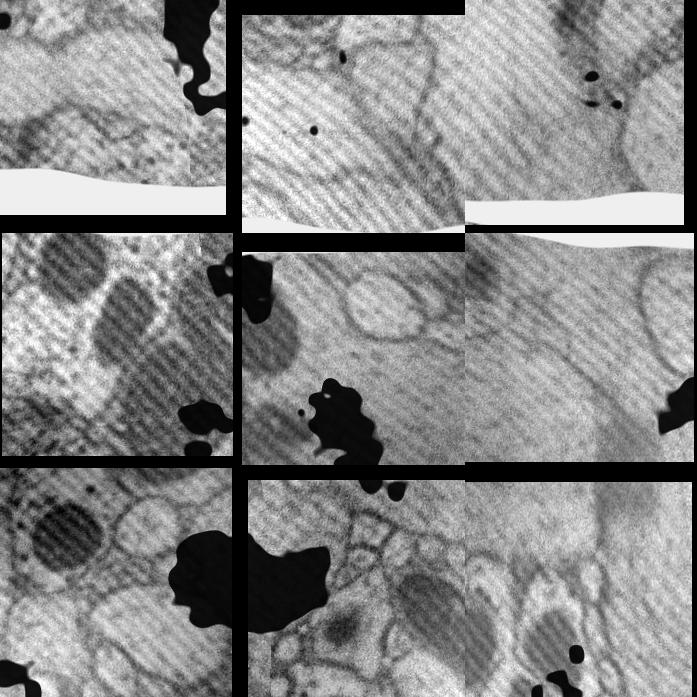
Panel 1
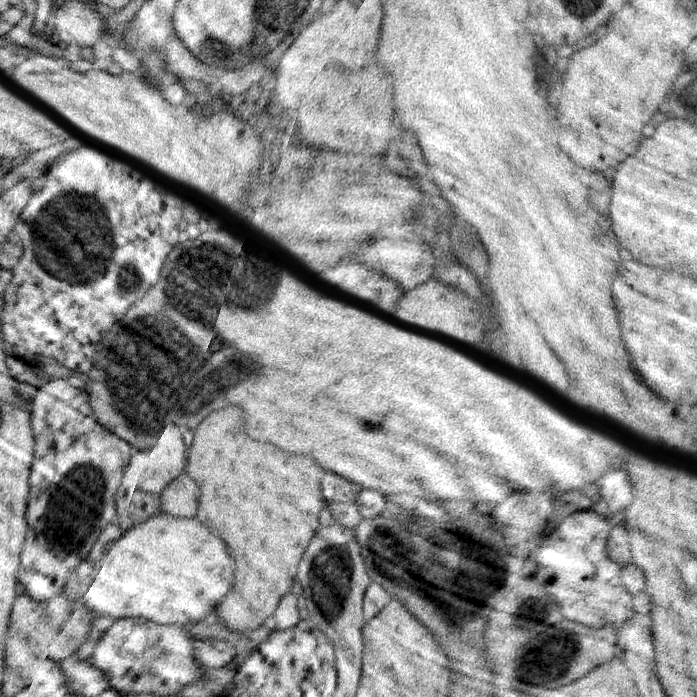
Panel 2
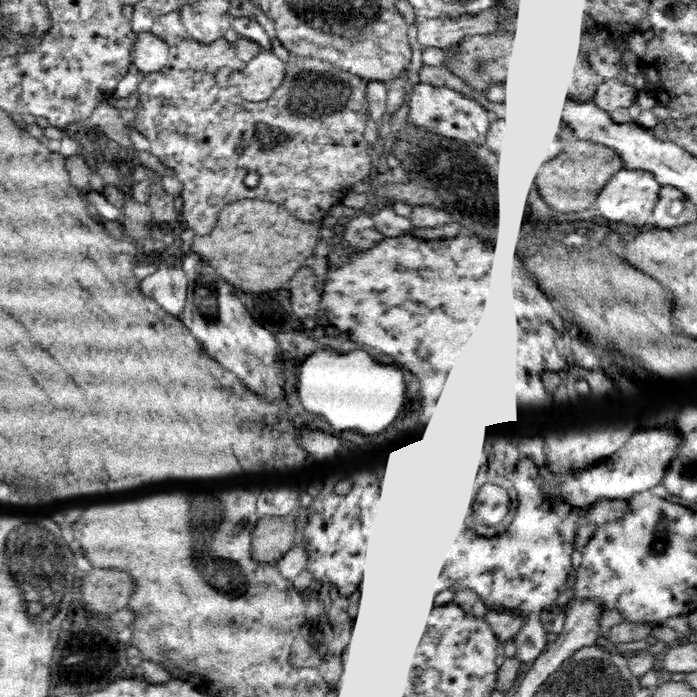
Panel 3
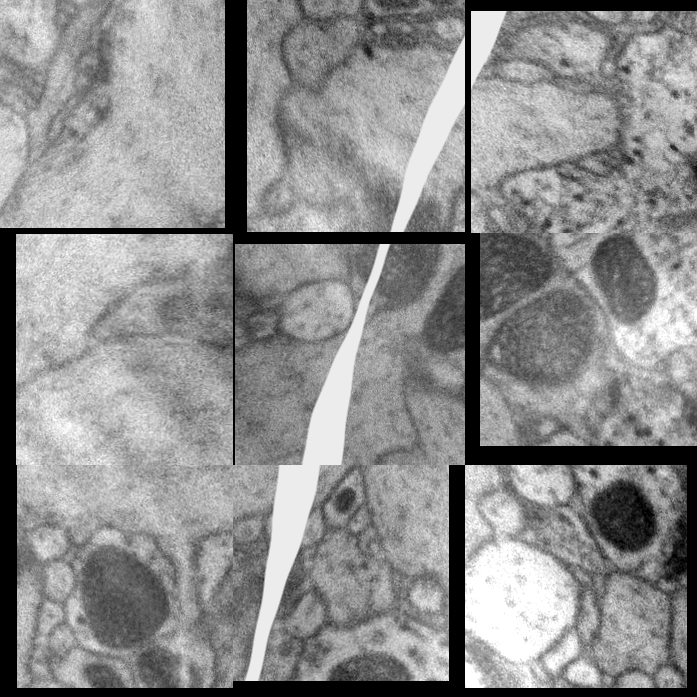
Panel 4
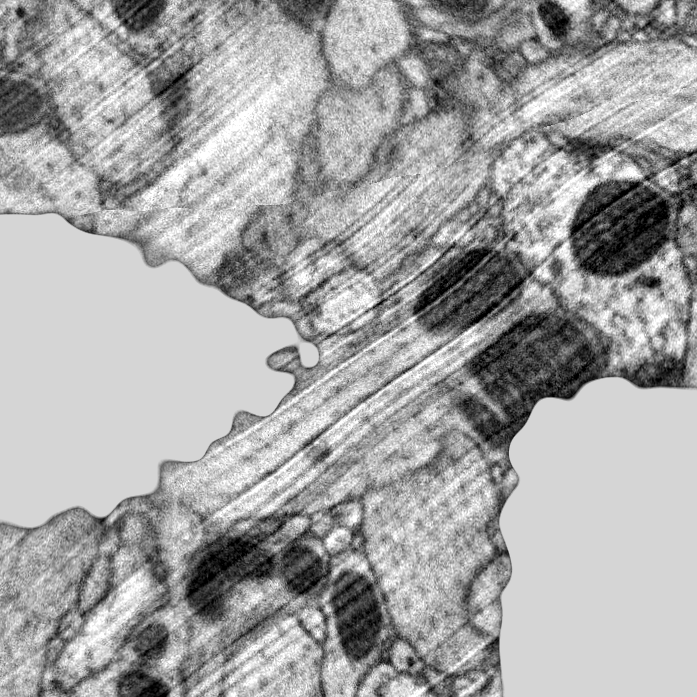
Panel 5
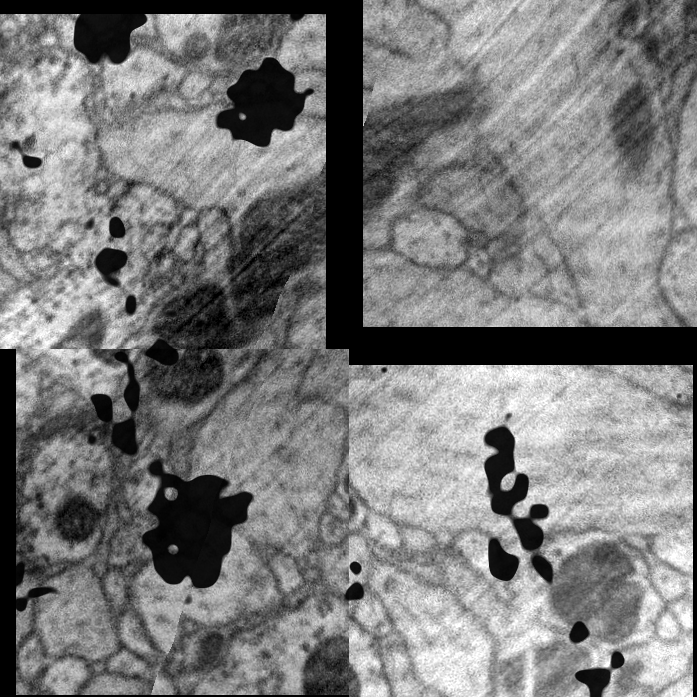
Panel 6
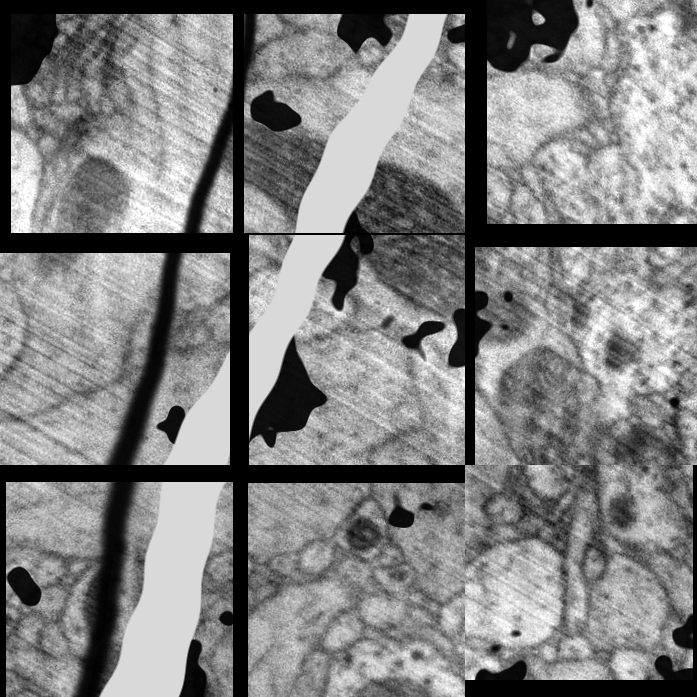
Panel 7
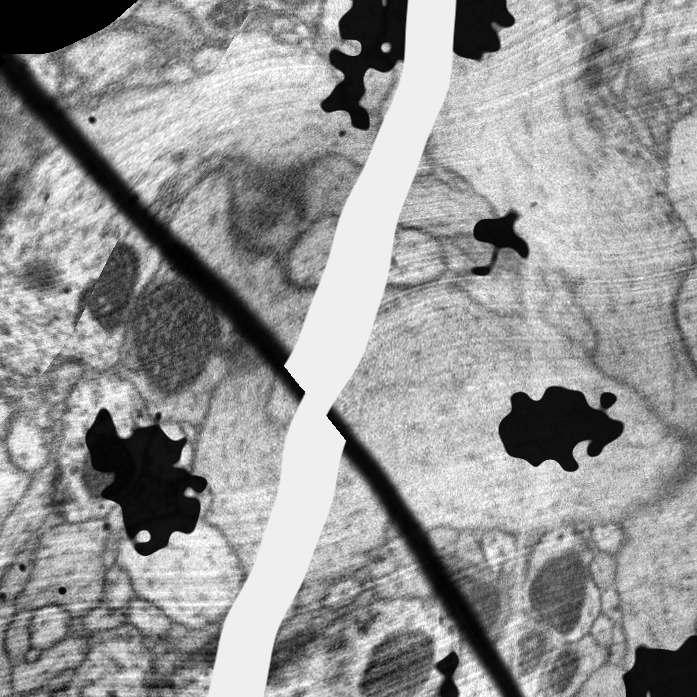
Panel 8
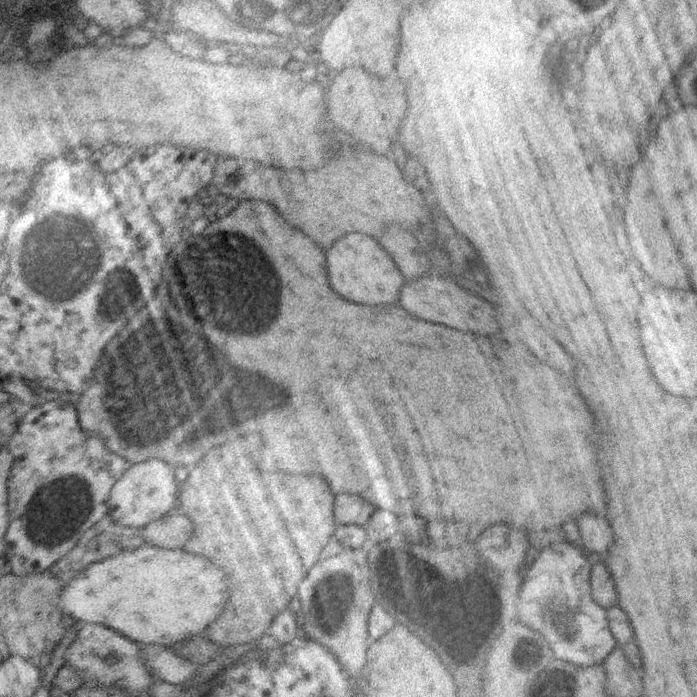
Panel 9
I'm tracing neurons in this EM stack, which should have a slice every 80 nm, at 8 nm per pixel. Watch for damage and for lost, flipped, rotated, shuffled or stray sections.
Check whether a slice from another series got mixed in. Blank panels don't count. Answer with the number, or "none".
3

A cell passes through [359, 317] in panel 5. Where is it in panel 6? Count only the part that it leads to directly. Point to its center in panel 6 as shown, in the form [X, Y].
[434, 239]

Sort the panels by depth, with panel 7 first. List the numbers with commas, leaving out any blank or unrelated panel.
7, 6, 4, 8, 1, 9, 2, 5

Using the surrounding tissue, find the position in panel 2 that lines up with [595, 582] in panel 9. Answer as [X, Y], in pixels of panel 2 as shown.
[621, 542]

